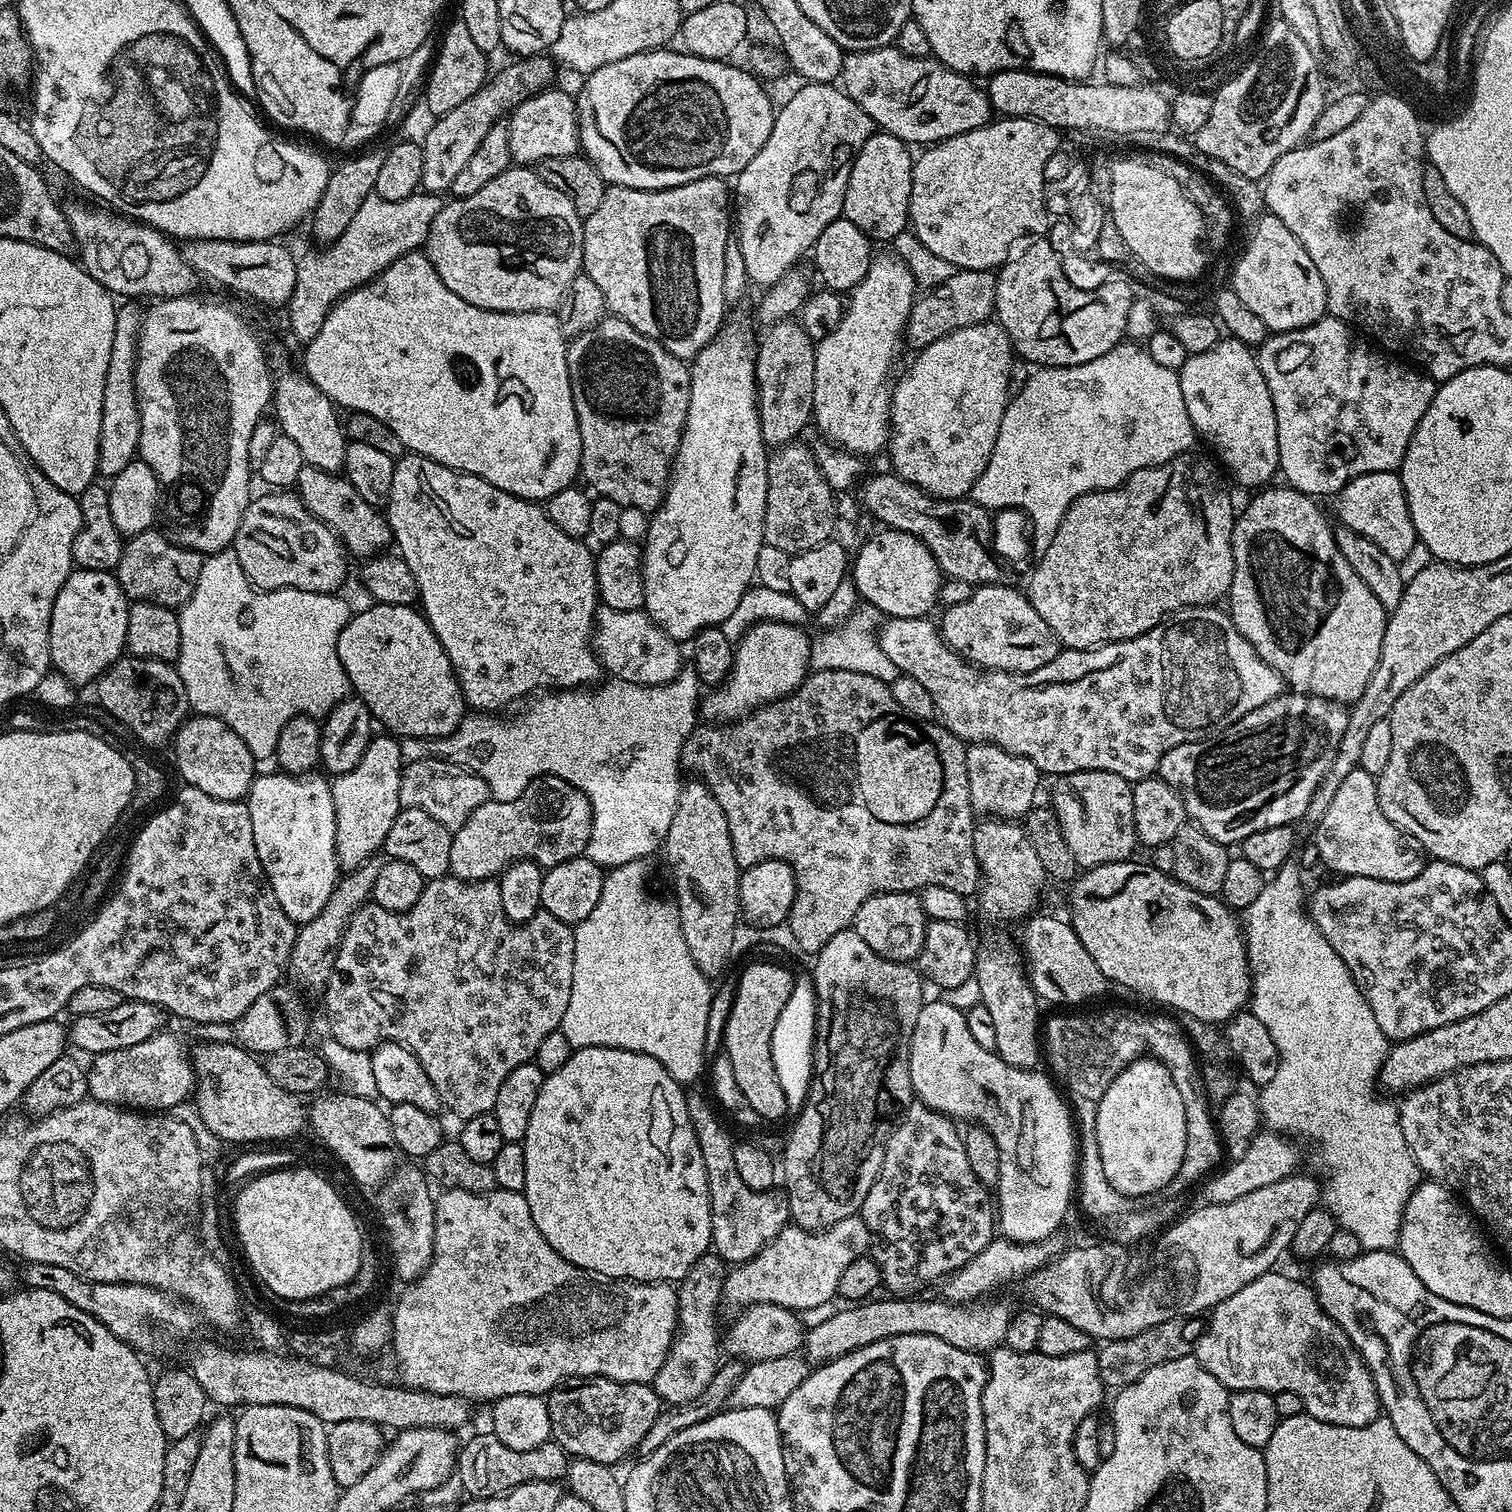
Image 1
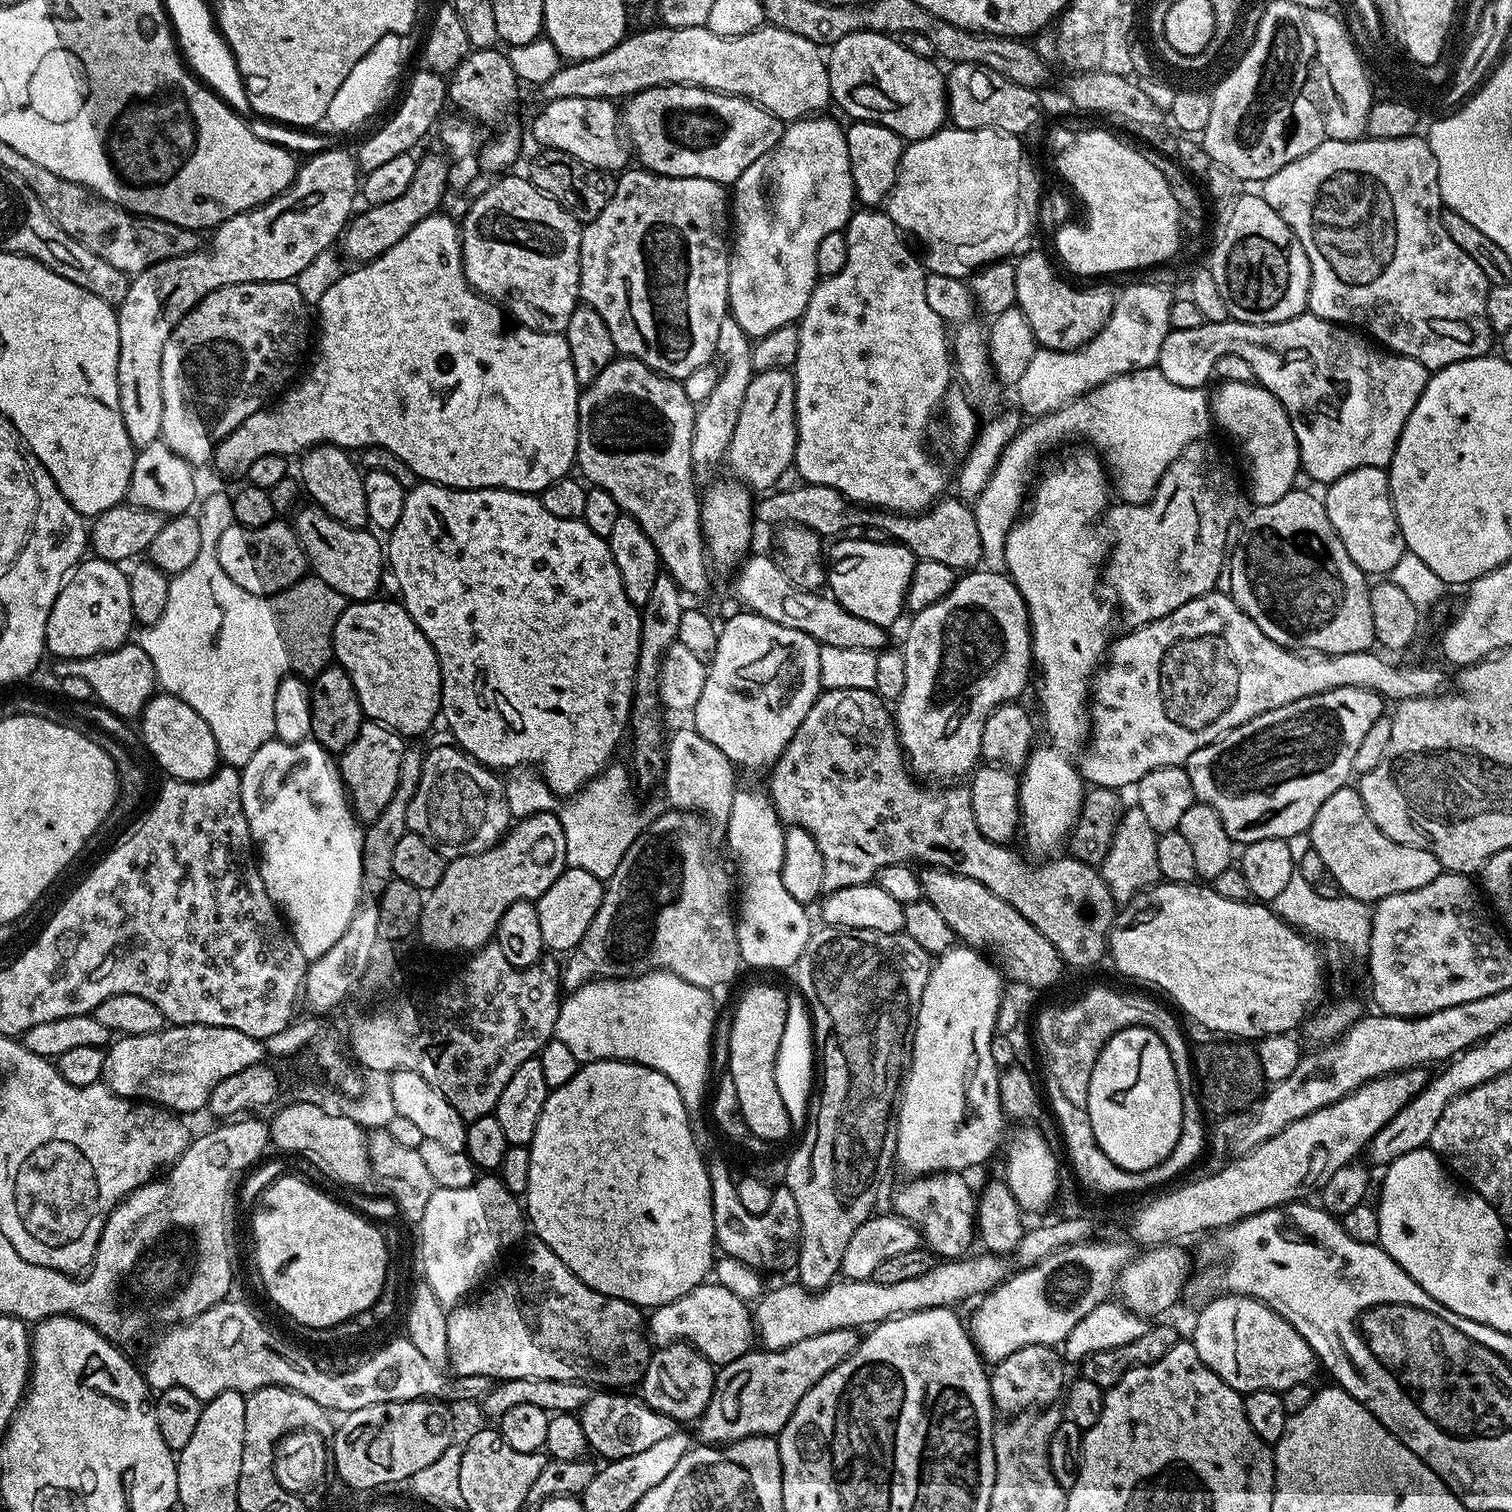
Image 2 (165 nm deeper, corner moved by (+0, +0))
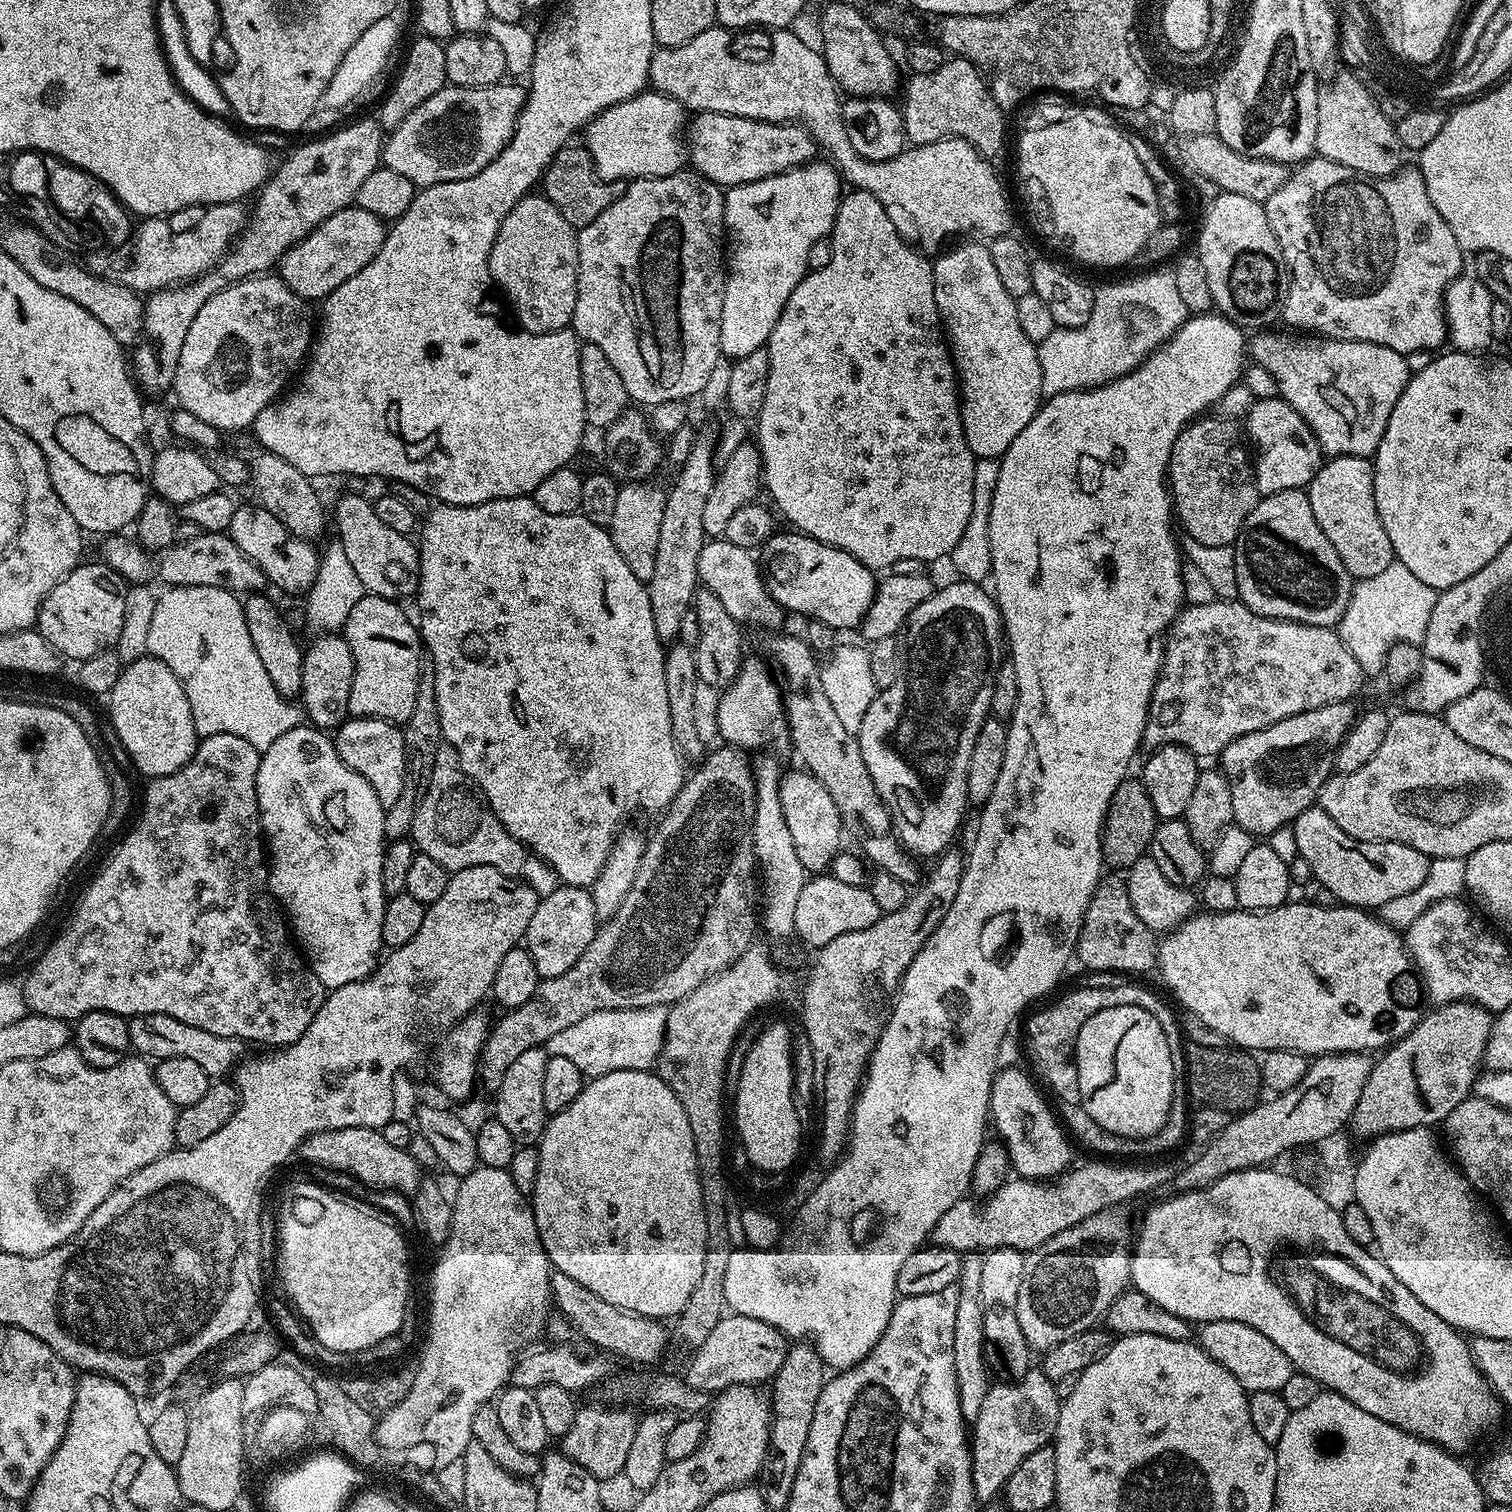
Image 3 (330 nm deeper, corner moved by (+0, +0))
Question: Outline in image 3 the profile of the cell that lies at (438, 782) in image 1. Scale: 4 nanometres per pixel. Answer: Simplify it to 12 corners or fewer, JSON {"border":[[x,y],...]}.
{"border":[[438,746],[414,814],[419,855],[449,874],[525,875],[529,853]]}

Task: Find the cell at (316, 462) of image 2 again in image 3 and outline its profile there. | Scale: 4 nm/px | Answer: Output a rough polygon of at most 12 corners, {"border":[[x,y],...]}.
{"border":[[352,492],[338,543],[365,593],[415,597],[420,549]]}

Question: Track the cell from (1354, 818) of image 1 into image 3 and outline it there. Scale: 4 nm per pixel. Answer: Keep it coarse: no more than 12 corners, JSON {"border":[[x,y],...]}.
{"border":[[1318,806],[1290,827],[1315,883],[1377,910],[1426,881],[1429,856],[1356,841]]}

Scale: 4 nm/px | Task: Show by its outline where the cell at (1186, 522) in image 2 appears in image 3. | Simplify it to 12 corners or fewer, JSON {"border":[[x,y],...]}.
{"border":[[1235,419],[1180,431],[1166,480],[1195,543],[1235,545],[1262,497]]}

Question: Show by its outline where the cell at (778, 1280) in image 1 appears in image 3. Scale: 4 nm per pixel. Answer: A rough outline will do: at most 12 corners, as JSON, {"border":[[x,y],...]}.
{"border":[[1092,1158],[954,1202],[935,1247],[1025,1254],[1173,1181],[1158,1162]]}

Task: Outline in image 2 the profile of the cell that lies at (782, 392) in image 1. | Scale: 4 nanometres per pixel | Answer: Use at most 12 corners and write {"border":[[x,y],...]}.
{"border":[[757,372],[726,453],[764,494],[795,459],[796,378]]}

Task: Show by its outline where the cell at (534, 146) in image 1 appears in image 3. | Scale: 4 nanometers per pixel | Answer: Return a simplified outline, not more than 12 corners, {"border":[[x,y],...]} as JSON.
{"border":[[655,90],[598,114],[583,147],[606,181],[686,164],[686,109]]}

